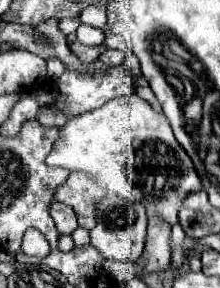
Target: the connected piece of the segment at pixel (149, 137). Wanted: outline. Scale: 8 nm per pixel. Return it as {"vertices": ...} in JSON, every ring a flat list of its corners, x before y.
{"vertices":[[136,91,70,119,60,127,58,143,54,143,46,163,66,167,70,173,78,171,94,175,106,191,116,193,132,191,134,183,130,173,134,169,138,171,140,165,140,201,146,205,148,217,160,215,170,225,178,221,182,195,200,187,200,177,186,151,182,151,180,143,174,139,168,119,140,99]]}

